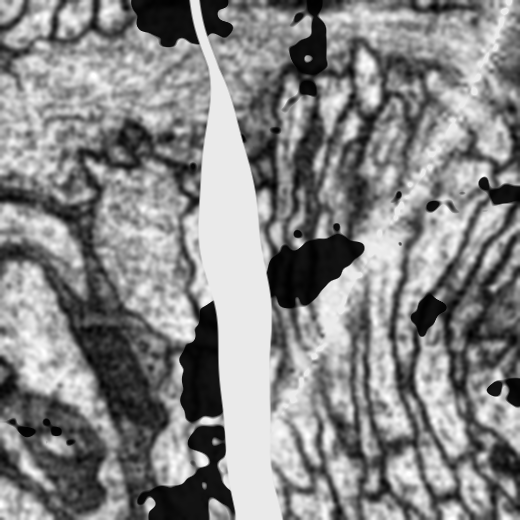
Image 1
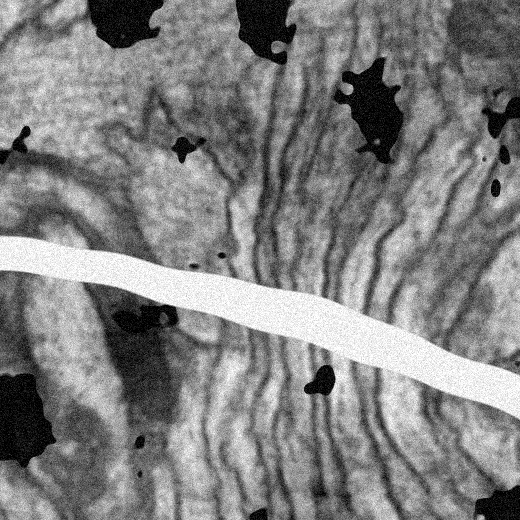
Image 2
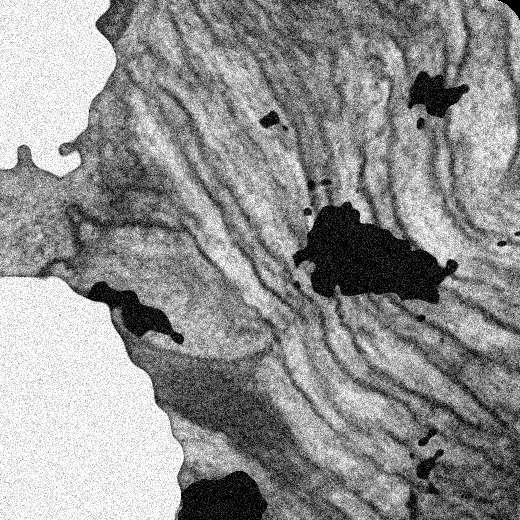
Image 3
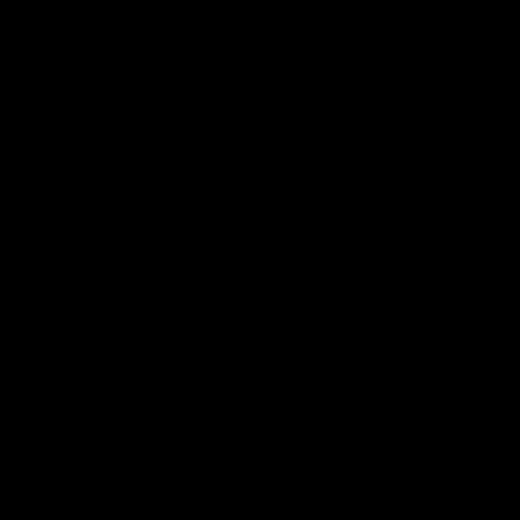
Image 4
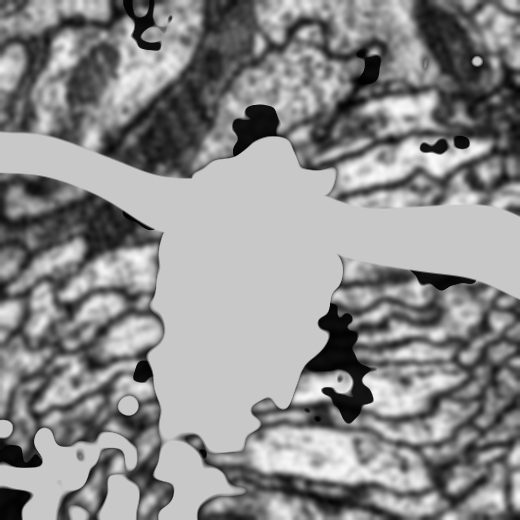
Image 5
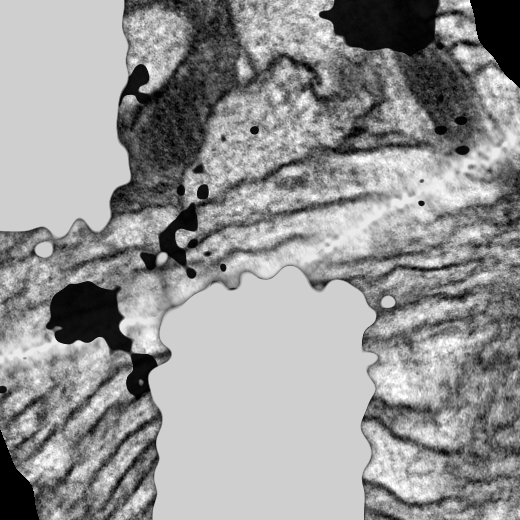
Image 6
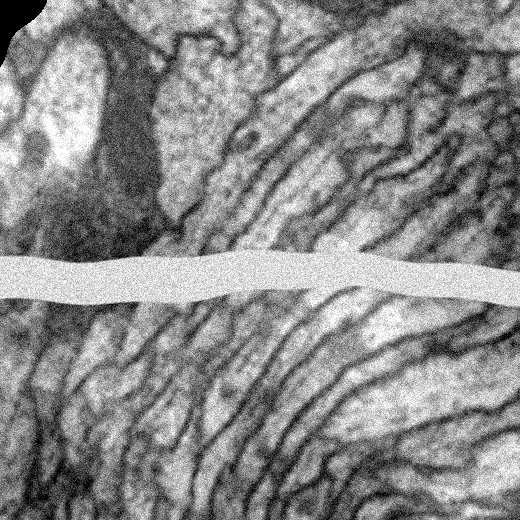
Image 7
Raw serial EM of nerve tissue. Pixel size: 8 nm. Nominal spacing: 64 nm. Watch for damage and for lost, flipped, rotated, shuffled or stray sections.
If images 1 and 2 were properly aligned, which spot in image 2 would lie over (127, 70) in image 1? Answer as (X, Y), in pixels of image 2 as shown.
(144, 48)

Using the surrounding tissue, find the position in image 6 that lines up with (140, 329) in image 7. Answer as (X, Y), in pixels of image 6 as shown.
(126, 236)

